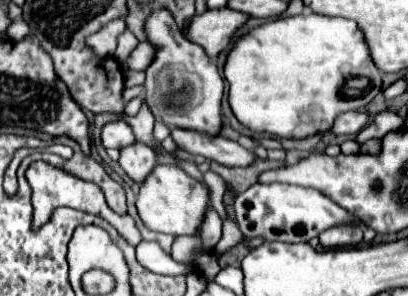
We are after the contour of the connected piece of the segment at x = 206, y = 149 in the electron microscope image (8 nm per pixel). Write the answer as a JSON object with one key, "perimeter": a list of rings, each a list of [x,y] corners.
{"perimeter":[[[174,128],[172,138],[182,150],[190,154],[200,154],[228,168],[236,168],[236,166],[246,168],[258,160],[258,156],[252,150],[246,150],[244,146],[240,146],[238,142],[226,136],[208,138],[208,136],[200,136],[198,132],[184,132],[180,128]]]}

